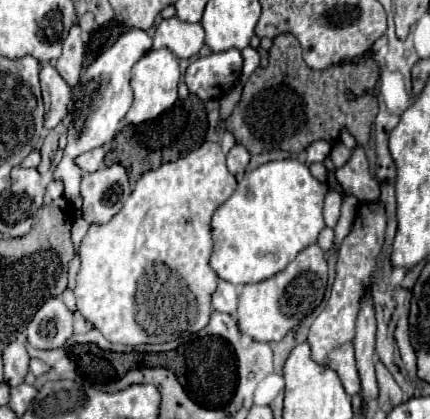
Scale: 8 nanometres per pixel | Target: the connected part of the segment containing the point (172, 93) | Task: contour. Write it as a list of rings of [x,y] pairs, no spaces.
[[[149,50],[131,70],[131,88],[135,98],[129,112],[125,114],[125,124],[141,124],[157,118],[161,112],[169,110],[177,102],[179,84],[179,60],[167,50]]]

